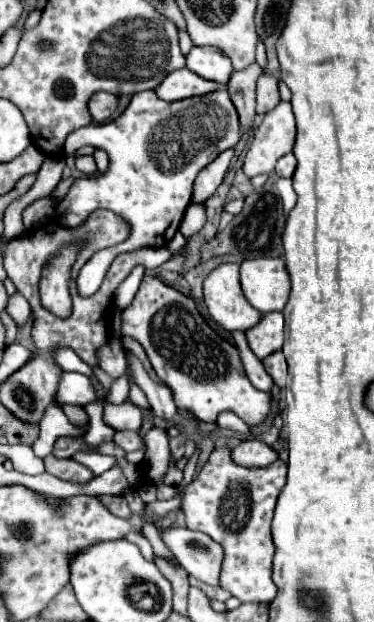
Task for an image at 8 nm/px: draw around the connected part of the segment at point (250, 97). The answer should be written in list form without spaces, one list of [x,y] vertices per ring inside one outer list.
[[[252,63],[250,67],[242,71],[234,71],[230,81],[226,83],[226,91],[238,111],[240,125],[244,133],[254,131],[254,107],[256,107],[256,79],[262,75],[258,63]]]

